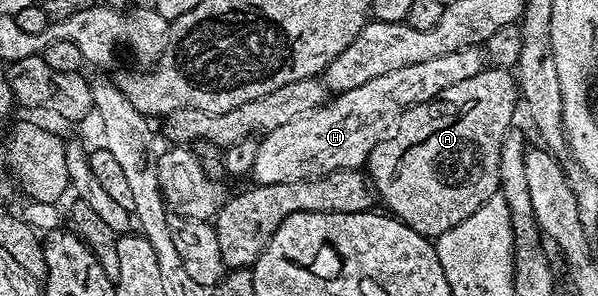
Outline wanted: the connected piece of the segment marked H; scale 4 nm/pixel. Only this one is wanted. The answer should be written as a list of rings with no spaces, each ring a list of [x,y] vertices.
[[[478,48],[462,49],[449,55],[437,55],[437,59],[428,59],[425,63],[413,63],[413,67],[401,67],[401,71],[389,71],[389,75],[369,79],[369,83],[361,83],[361,87],[353,87],[353,91],[332,96],[318,109],[297,115],[289,120],[289,123],[262,134],[250,176],[255,177],[254,180],[260,185],[272,185],[310,181],[313,177],[324,177],[327,173],[335,173],[339,169],[359,169],[366,166],[367,156],[371,154],[375,144],[391,132],[405,110],[423,101],[432,101],[441,95],[441,91],[453,87],[453,83],[473,79],[473,75],[480,73],[484,67],[485,57]]]

